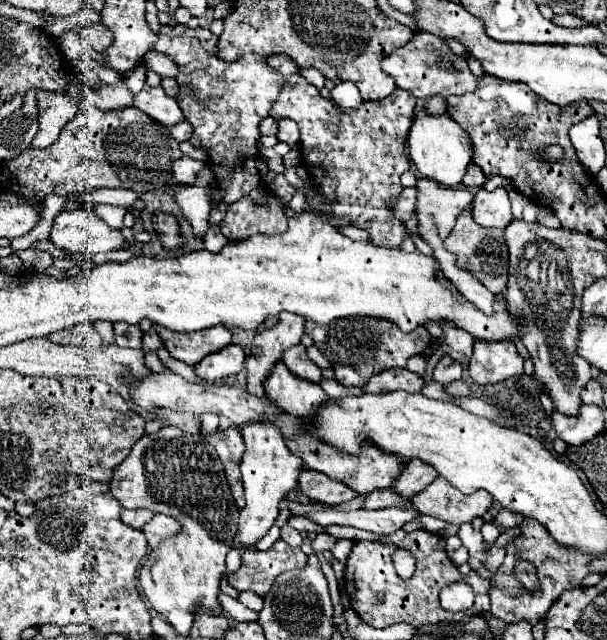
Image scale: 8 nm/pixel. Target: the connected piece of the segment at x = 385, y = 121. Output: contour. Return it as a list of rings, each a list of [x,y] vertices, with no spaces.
[[[271,54],[271,64],[287,76],[287,84],[269,116],[277,122],[283,118],[297,122],[303,166],[309,180],[319,190],[323,204],[333,208],[333,212],[311,208],[311,212],[325,216],[337,230],[341,226],[357,226],[367,230],[373,244],[401,248],[407,238],[407,228],[395,218],[391,202],[401,194],[403,186],[399,178],[411,166],[405,152],[405,140],[417,98],[407,90],[395,88],[395,92],[383,100],[365,102],[357,110],[339,110],[301,76],[301,68],[289,56]]]

